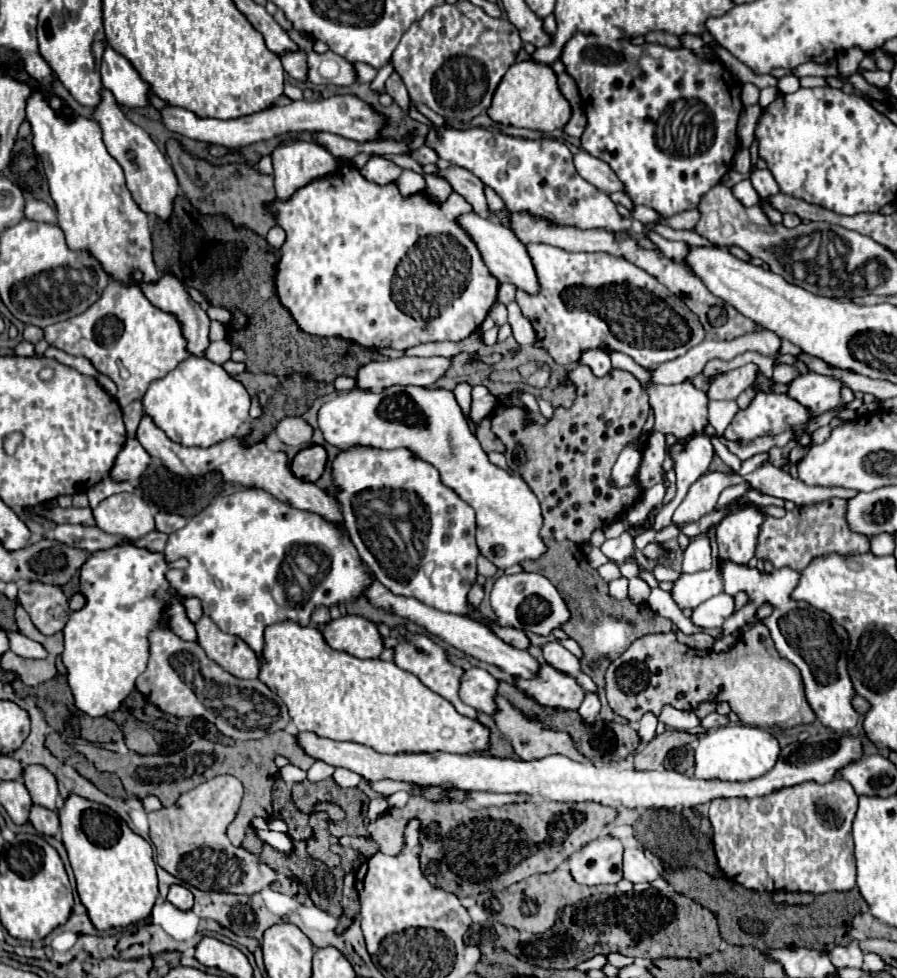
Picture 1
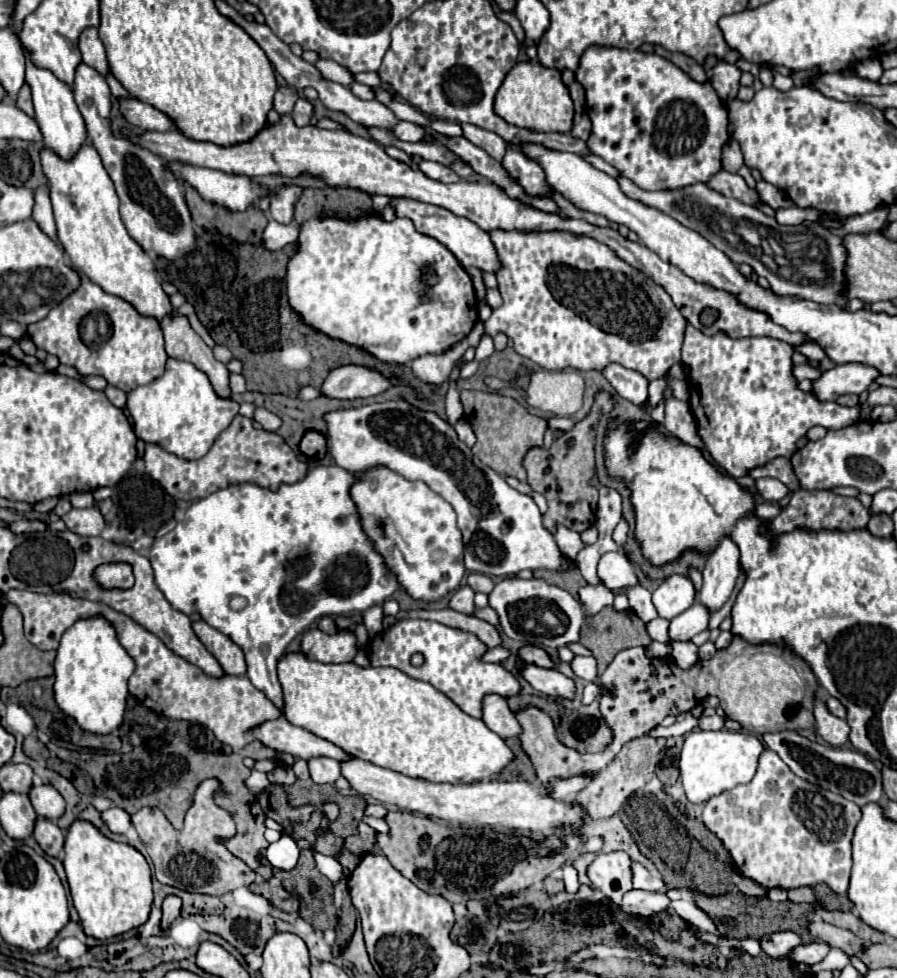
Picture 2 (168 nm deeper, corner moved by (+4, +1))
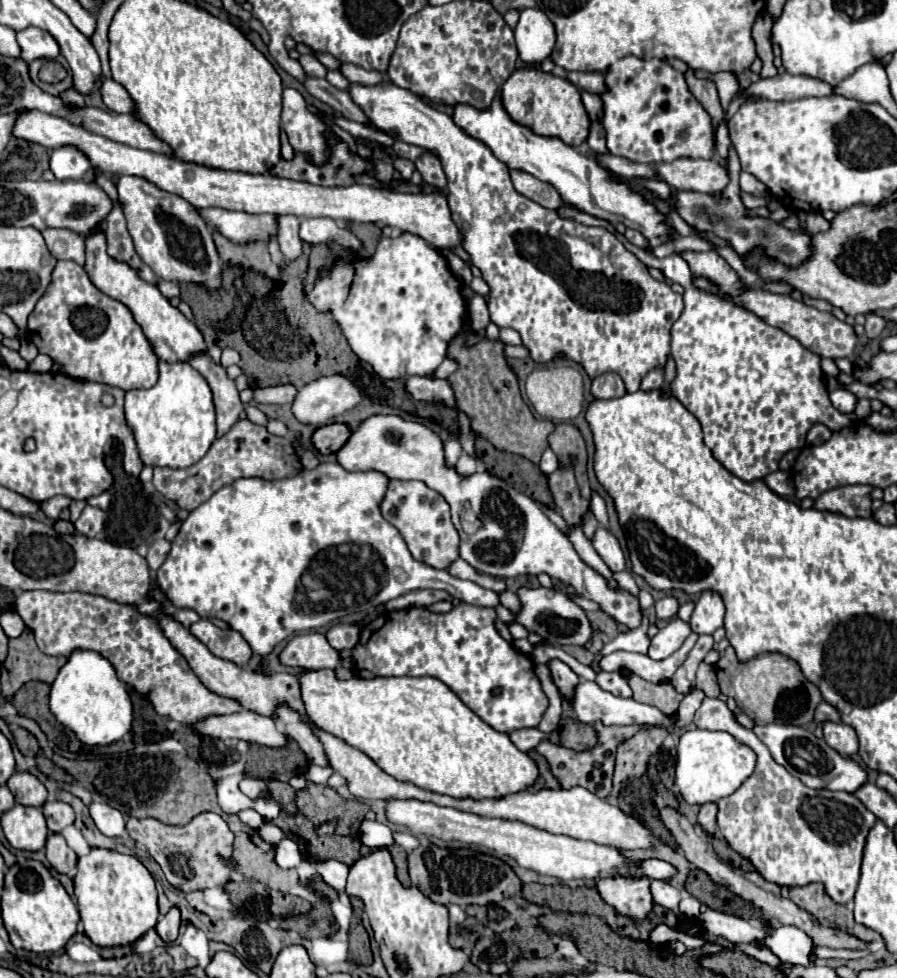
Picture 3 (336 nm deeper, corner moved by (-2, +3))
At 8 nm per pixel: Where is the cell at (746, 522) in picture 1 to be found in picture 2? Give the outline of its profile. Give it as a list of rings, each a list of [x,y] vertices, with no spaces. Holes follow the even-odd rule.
[[[726,537],[720,547],[706,559],[706,567],[702,571],[704,585],[700,589],[700,603],[716,613],[732,595],[736,579],[740,575],[738,565],[738,547]]]

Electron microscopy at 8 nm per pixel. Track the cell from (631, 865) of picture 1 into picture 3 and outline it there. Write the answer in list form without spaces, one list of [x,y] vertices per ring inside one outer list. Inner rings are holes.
[[[654,879],[650,883],[650,891],[652,891],[654,903],[662,905],[664,909],[676,909],[680,899],[682,899],[682,893],[676,887],[672,887],[668,883],[660,883],[658,879]]]

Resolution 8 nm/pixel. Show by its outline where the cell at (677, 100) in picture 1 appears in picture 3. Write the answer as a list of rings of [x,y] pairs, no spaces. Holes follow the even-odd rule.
[[[624,57],[612,63],[606,77],[606,91],[602,95],[604,103],[604,117],[602,125],[606,129],[606,147],[612,155],[620,155],[632,159],[634,163],[668,163],[672,159],[688,157],[688,159],[712,159],[714,157],[714,125],[710,113],[702,107],[702,103],[690,93],[684,75],[674,69],[666,61],[656,59],[638,59],[638,57]]]

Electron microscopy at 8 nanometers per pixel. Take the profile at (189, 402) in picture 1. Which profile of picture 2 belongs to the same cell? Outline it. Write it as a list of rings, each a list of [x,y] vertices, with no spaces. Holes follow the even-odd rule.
[[[174,359],[166,361],[162,377],[128,391],[126,397],[126,409],[134,421],[136,437],[188,461],[204,457],[218,433],[230,425],[234,415],[238,415],[238,403],[218,397],[200,369]]]

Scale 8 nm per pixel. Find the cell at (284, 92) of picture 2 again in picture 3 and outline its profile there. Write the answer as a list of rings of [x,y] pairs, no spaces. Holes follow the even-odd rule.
[[[284,89],[282,127],[296,151],[306,153],[314,163],[324,163],[328,159],[324,139],[328,127],[306,109],[306,101],[296,89]]]

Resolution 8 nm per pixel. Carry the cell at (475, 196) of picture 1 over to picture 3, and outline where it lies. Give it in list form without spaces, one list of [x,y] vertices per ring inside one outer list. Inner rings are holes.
[[[422,153],[414,163],[416,163],[416,169],[422,173],[422,179],[426,183],[430,183],[430,185],[434,185],[438,189],[446,189],[448,179],[446,179],[444,169],[442,169],[442,165],[440,165],[440,161],[438,161],[436,155]]]

